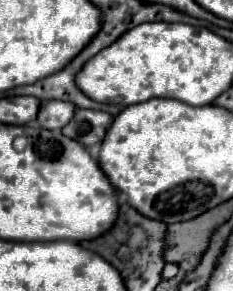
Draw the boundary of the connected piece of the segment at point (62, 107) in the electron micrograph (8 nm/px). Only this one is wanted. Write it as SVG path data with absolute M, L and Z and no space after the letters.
M49 100L39 110L37 122L45 130L61 130L73 118L75 110L77 110L75 104L69 104L63 100Z

